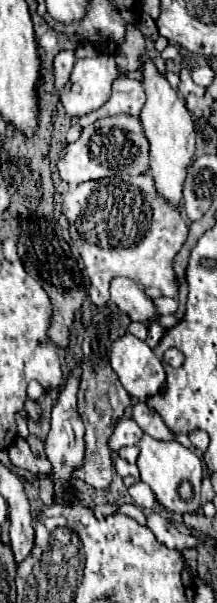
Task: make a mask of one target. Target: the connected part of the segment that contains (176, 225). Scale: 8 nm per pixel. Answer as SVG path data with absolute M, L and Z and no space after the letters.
M151 174L141 176L113 176L113 178L101 178L79 184L75 190L67 192L63 198L63 212L69 220L69 232L71 238L85 262L85 270L91 278L89 298L97 308L103 308L107 304L109 296L109 282L117 276L133 278L141 284L143 290L151 298L169 296L177 298L177 280L173 270L173 260L179 248L187 240L187 222L181 216L181 212L175 206L169 206L161 194L157 194L157 188L153 186Z

